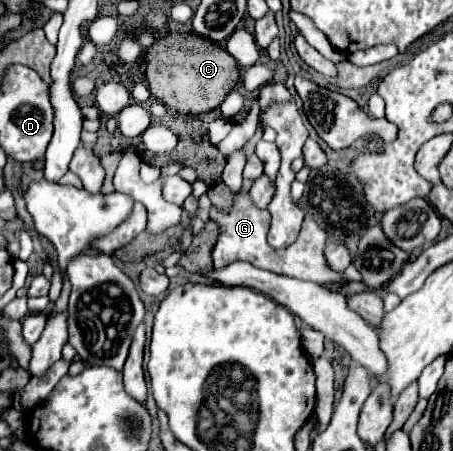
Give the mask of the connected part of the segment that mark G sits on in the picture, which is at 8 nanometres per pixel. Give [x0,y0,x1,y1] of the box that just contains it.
[211,194,341,284]

